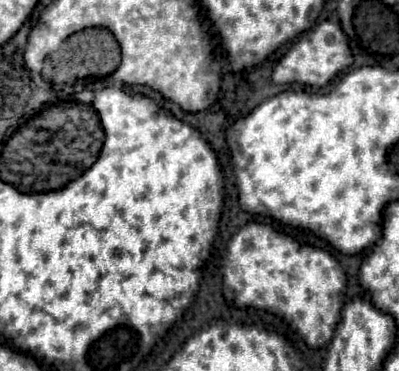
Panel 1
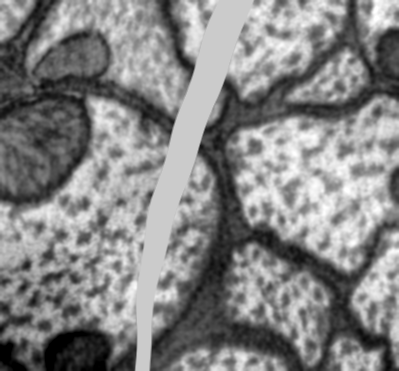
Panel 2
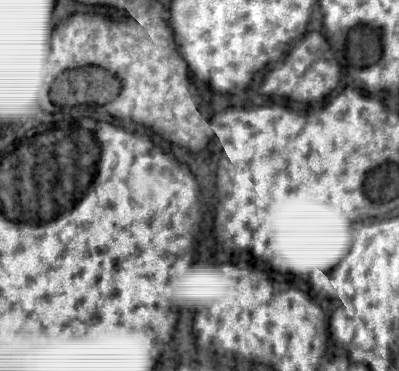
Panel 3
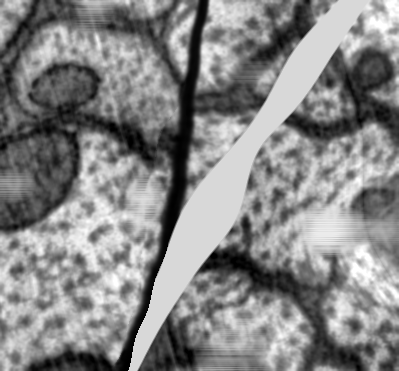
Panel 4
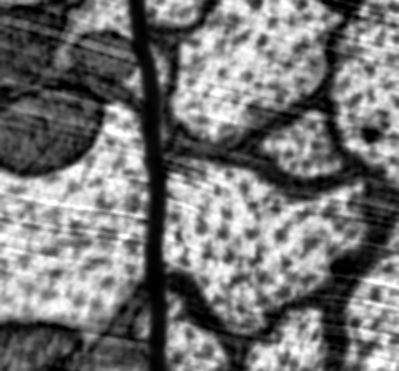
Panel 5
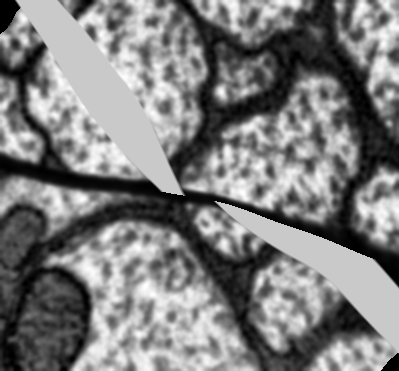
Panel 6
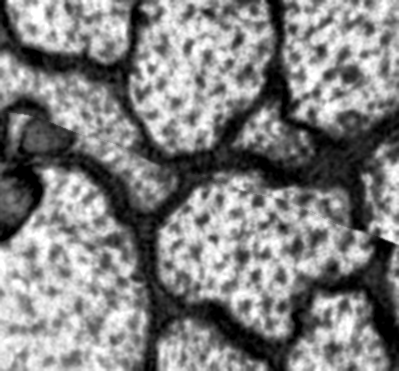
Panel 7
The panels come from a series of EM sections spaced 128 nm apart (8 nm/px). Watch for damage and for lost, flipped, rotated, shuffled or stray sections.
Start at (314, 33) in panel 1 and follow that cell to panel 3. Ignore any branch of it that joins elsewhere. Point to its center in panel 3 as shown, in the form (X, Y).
(311, 71)

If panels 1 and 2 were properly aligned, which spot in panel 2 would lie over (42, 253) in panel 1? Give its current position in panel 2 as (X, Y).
(32, 251)

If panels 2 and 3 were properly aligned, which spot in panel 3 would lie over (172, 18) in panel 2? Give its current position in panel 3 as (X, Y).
(187, 16)

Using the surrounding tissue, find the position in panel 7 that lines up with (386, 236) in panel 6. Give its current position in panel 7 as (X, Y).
(341, 331)

